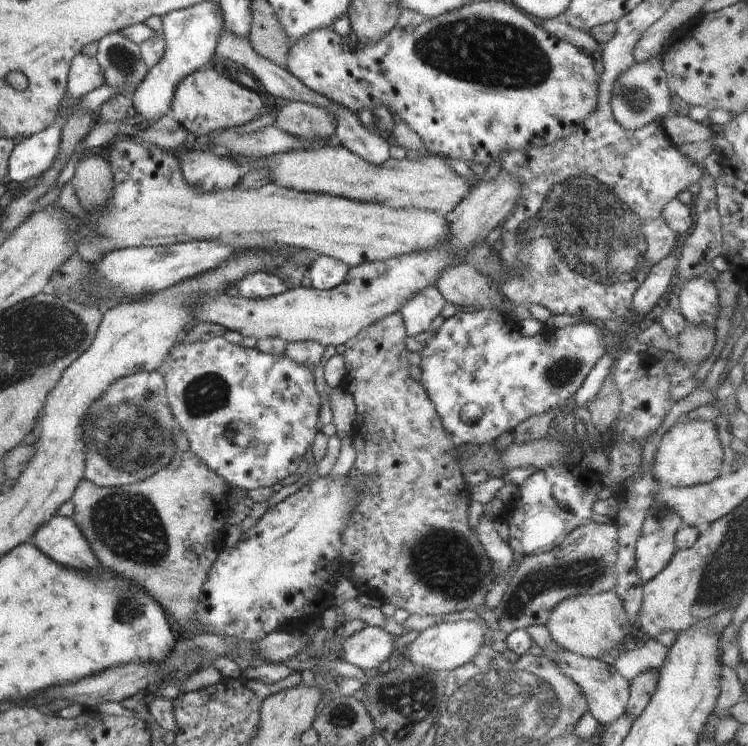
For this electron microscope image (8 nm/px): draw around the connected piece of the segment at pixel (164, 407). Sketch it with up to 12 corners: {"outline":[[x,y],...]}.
{"outline":[[163,373],[92,402],[84,477],[134,484],[166,468],[179,426]]}

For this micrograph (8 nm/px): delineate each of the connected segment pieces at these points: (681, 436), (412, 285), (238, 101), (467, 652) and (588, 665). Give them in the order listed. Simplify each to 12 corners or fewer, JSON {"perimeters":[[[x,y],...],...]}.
{"perimeters":[[[689,418],[662,435],[652,476],[694,486],[720,476],[714,421]],[[477,179],[440,246],[350,267],[332,290],[220,294],[194,316],[246,338],[343,346],[435,286],[510,218],[522,184]],[[204,66],[169,115],[195,136],[255,120],[262,97]],[[461,619],[420,631],[408,658],[451,671],[485,645],[485,626]],[[566,649],[551,659],[586,696],[602,728],[627,712],[629,681]]]}

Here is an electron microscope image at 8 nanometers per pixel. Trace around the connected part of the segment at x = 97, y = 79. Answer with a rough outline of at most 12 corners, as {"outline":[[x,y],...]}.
{"outline":[[78,53],[69,64],[69,98],[104,84],[98,59]]}

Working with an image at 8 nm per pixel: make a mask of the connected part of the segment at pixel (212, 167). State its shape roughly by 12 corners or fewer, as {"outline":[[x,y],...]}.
{"outline":[[184,149],[184,180],[200,192],[230,190],[244,169],[213,152]]}

